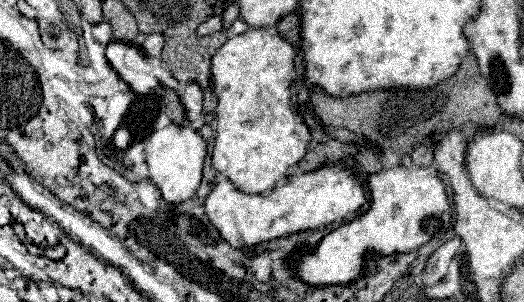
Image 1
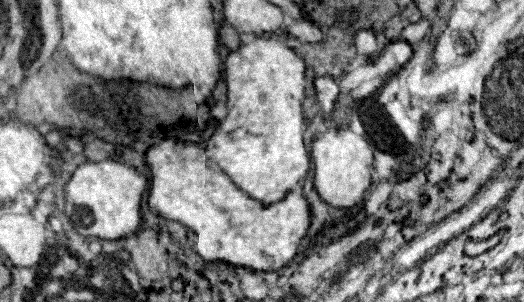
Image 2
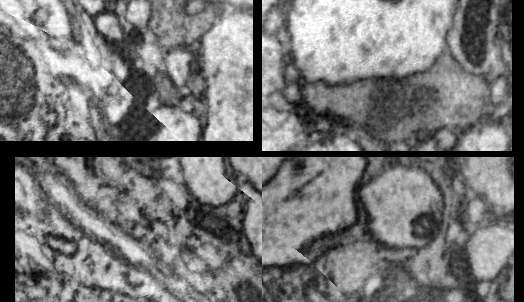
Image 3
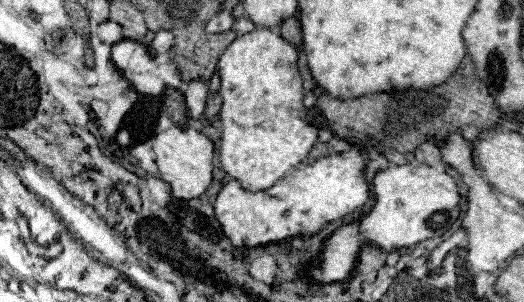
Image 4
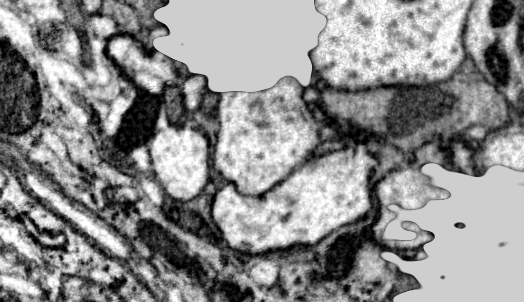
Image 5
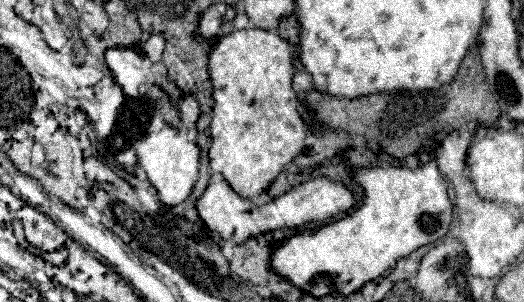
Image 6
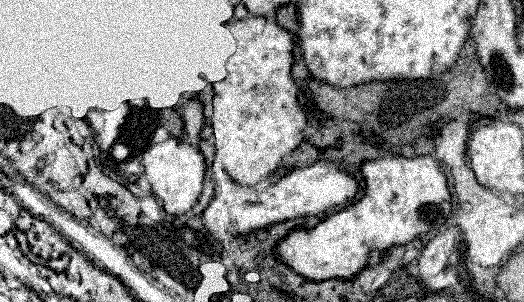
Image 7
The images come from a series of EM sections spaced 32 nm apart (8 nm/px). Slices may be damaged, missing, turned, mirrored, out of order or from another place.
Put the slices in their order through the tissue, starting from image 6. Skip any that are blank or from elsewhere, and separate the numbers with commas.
6, 7, 1, 4, 5, 2, 3

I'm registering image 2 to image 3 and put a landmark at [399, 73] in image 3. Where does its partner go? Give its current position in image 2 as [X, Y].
[107, 72]

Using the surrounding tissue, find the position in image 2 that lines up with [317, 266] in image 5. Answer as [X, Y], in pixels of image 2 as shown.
[202, 277]

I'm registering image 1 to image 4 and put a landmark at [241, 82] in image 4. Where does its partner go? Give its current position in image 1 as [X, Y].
[237, 80]

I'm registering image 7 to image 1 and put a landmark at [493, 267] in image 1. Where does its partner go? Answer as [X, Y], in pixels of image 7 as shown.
[493, 256]

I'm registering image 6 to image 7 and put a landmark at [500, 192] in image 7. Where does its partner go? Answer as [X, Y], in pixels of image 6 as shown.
[502, 203]

